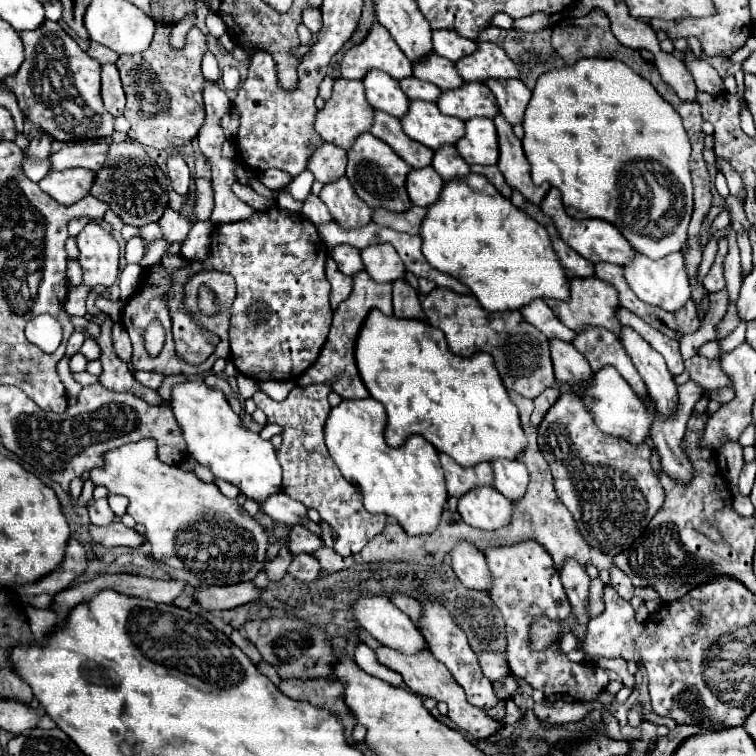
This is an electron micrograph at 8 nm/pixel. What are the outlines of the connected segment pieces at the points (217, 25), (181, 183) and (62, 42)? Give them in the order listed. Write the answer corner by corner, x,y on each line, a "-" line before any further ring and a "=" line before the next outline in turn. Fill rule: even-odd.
209,13
207,15
207,29
209,29
209,33
213,35
213,37
221,37
223,33
227,33
227,27
225,27
225,23
221,21
221,17
217,15
217,13
=
171,155
167,159
167,175
169,175
169,181
171,181
173,189
181,197
187,197
189,195
189,167
187,167
183,157
=
45,21
37,31
23,31
19,33
25,45
25,63
21,69
5,79
5,85
15,93
23,115
33,121
39,129
53,135
57,141
89,141
113,135
113,117
105,111
101,99
101,65
91,59
79,45
59,27
59,23

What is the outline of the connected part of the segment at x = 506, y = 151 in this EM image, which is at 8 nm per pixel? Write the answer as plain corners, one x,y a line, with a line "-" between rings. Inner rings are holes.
497,115
493,119
497,133
499,133
499,163
497,163
497,167
501,169
505,181
513,189
517,189
533,205
541,205
541,201
547,195
547,191
551,189
551,185
547,185
547,183
543,183
539,187
533,185
531,173
529,173
529,161
525,157
521,141
513,135
511,125
501,117
503,115

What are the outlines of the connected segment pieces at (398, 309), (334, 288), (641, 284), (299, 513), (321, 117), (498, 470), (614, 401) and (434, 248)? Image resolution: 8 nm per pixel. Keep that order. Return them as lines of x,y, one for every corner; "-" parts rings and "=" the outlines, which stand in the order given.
399,279
399,281
393,283
393,311
395,311
397,317
425,321
425,313
421,311
419,295
403,279
=
327,261
327,267
325,267
325,273
327,273
327,279
331,283
330,291
330,306
333,311
339,307
339,303
351,295
353,291
353,279
351,277
345,277
341,271
339,271
337,265
333,261
=
637,253
635,259
623,267
625,269
625,279
629,283
629,287
633,289
633,293
655,307
661,307
669,313
677,313
689,299
691,299
691,287
689,287
689,277
685,273
685,265
683,265
683,255
681,253
671,253
665,259
659,261
651,261
649,257
645,257
643,253
=
279,493
279,495
273,495
267,503
261,503
261,509
275,521
279,523
285,523
289,527
295,527
295,525
301,525
303,519
307,517
307,509
303,507
303,503
291,499
289,495
285,493
=
337,79
333,85
333,97
325,103
325,107
317,113
315,129
317,133
327,141
341,149
347,149
357,135
367,133
373,125
373,107
369,107
365,99
365,87
361,81
349,81
349,79
=
497,459
493,461
491,467
495,473
493,487
513,503
523,499
529,485
527,467
519,461
509,461
509,459
=
603,367
599,373
593,375
593,385
587,389
587,393
579,395
579,399
589,407
589,411
595,417
597,427
607,435
617,435
633,445
643,445
645,439
651,435
653,425
653,413
651,407
645,407
643,401
635,395
635,391
621,379
621,375
613,367
=
467,175
463,179
453,179
449,183
445,183
443,191
441,191
441,197
437,203
433,203
431,207
427,207
427,217
421,225
421,237
423,237
423,255
425,259
439,271
443,273
449,273
453,277
457,277
461,283
465,283
471,293
477,297
479,305
485,309
485,311
515,311
515,309
521,309
525,307
527,303
531,303
533,299
559,299
559,301
569,301
569,277
565,273
565,267
561,267
559,259
557,259
557,253
553,251
553,245
549,243
549,233
545,233
545,227
539,225
535,219
531,219
529,215
525,215
521,209
513,207
513,203
509,199
505,199
499,191
495,191
495,187
483,177
483,175

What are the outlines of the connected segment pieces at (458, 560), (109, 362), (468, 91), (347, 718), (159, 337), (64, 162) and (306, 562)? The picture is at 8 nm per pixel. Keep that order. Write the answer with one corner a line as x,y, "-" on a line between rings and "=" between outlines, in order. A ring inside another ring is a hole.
459,541
451,553
451,567
459,581
467,589
489,591
491,573
485,563
485,555
467,541
=
107,317
107,321
100,326
100,336
96,339
101,347
99,361
103,363
103,373
99,375
99,381
109,391
127,391
141,399
145,399
149,405
161,405
163,399
157,395
157,391
151,391
149,387
143,387
127,369
127,365
117,359
113,351
112,327
113,319
=
465,83
459,89
443,91
437,101
437,107
443,115
451,115
461,121
473,117
493,119
499,113
495,95
483,83
=
291,679
291,681
281,681
279,691
291,699
297,701
309,701
313,705
321,705
325,709
331,709
333,713
337,711
337,717
345,725
345,737
351,741
351,731
355,727
353,713
347,709
345,697
343,697
343,683
333,679
=
153,321
153,323
145,329
145,335
143,335
143,345
145,345
147,353
153,355
153,357
157,357
157,355
161,353
163,341
165,341
165,331
163,331
161,323
=
69,143
61,151
53,153
49,159
53,163
53,171
63,171
63,169
73,169
73,167
99,171
101,167
105,167
107,155
109,155
107,143
93,143
93,145
=
295,555
289,565
289,575
303,583
315,581
319,577
319,563
313,555

